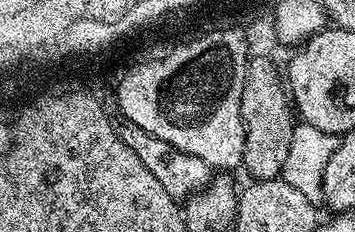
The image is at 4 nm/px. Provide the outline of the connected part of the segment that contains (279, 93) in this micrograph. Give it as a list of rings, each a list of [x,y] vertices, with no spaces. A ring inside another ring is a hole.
[[[253,54],[248,60],[246,81],[242,85],[240,116],[244,122],[243,170],[248,170],[248,179],[279,179],[282,165],[290,153],[290,137],[294,126],[294,107],[286,92],[282,71],[272,59]]]

